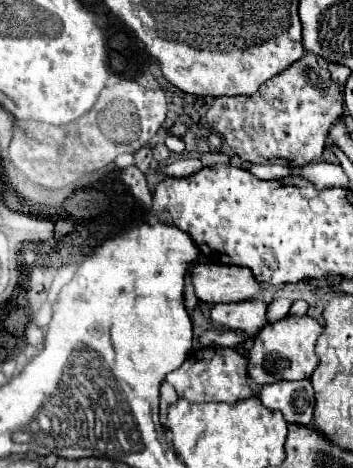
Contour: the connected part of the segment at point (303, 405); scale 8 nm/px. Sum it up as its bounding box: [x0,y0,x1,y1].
[259,379,315,427]

